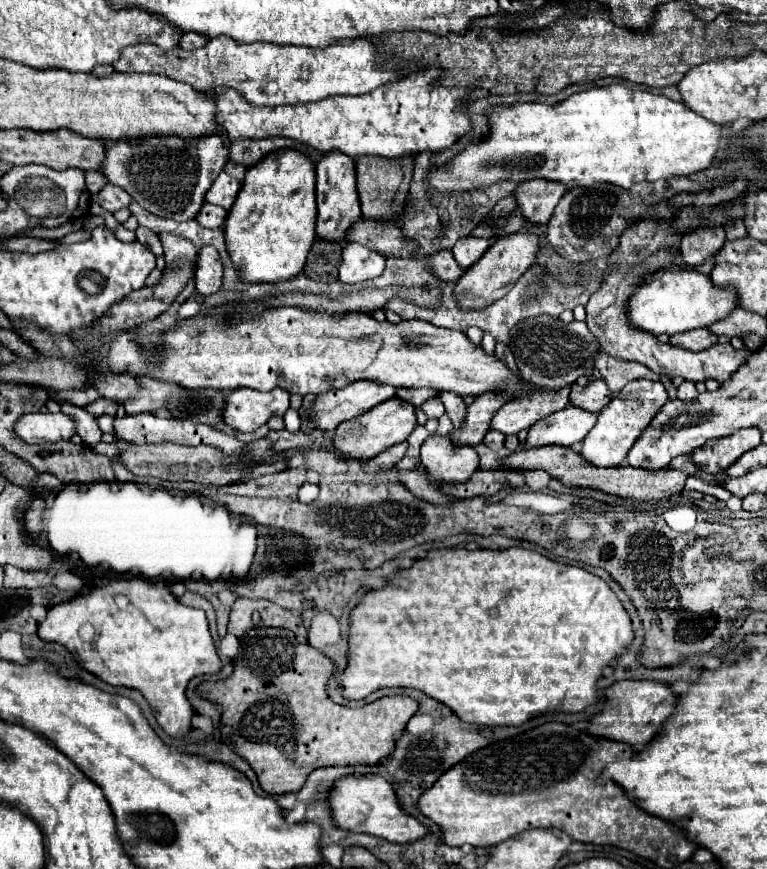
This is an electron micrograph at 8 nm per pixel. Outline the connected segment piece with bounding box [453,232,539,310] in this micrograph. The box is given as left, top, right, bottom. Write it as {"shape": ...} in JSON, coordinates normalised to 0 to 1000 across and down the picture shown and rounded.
{"shape":[[[690,267],[651,272],[648,278],[630,292],[630,297],[619,301],[614,308],[609,308],[606,315],[593,325],[591,341],[596,343],[598,352],[609,357],[625,357],[653,345],[653,341],[658,341],[669,331],[669,327],[698,304],[700,285],[703,274]]]}

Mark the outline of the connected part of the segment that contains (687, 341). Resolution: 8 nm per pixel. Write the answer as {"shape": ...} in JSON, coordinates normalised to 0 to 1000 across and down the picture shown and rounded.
{"shape":[[[909,377],[909,380],[896,380],[888,384],[877,384],[872,391],[877,398],[901,403],[901,405],[914,405],[927,400],[927,396],[935,396],[935,387],[927,384],[922,377]]]}

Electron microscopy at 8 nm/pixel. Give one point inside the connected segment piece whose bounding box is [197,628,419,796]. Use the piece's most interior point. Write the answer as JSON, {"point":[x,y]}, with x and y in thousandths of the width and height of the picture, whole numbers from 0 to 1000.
{"point":[360,820]}

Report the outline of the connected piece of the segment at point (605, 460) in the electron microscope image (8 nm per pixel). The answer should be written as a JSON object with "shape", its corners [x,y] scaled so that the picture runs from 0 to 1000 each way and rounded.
{"shape":[[[825,437],[820,440],[810,451],[804,451],[791,470],[778,476],[778,486],[765,497],[763,506],[752,513],[755,522],[776,536],[807,536],[825,509],[833,504],[838,493],[849,486],[849,481],[862,472],[862,467],[870,463],[870,451],[862,440],[849,440],[849,437]]]}

